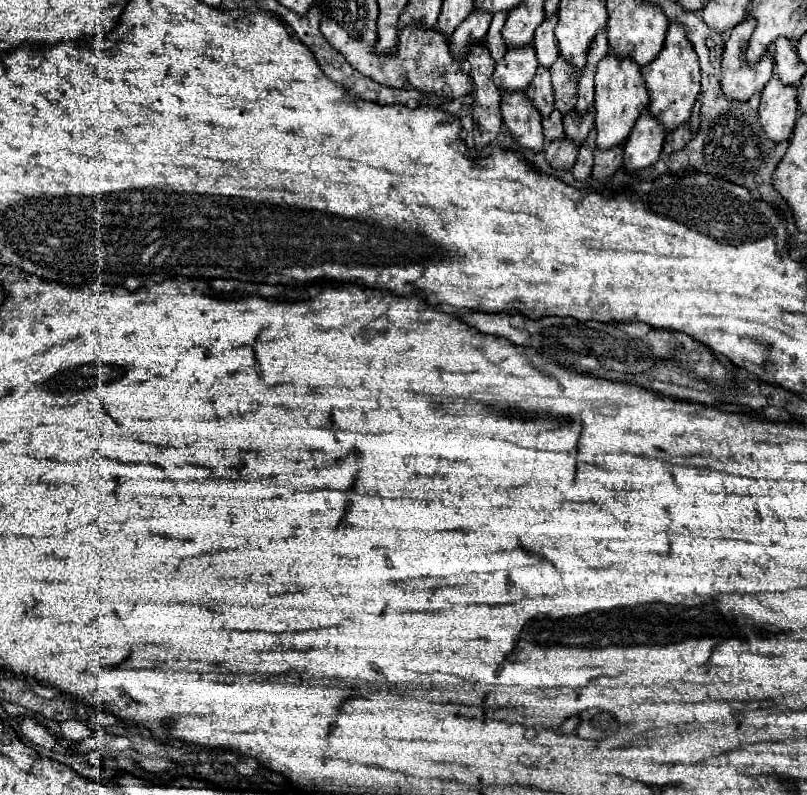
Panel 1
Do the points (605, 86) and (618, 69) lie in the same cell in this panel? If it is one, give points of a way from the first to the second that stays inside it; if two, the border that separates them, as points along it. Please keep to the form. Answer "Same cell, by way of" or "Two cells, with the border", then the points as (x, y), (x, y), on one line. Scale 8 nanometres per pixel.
Same cell, by way of (606, 74)

